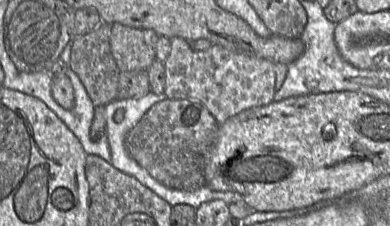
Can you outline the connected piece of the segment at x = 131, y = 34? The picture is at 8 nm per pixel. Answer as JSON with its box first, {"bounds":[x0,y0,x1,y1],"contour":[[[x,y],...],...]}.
{"bounds":[110,25,158,72],"contour":[[[110,25],[111,52],[121,72],[147,71],[156,59],[158,39],[152,29]]]}

